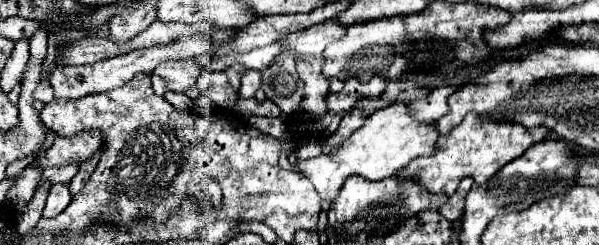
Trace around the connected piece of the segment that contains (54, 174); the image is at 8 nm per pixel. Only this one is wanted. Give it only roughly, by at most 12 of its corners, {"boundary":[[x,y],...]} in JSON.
{"boundary":[[77,165],[45,169],[41,181],[69,183]]}

